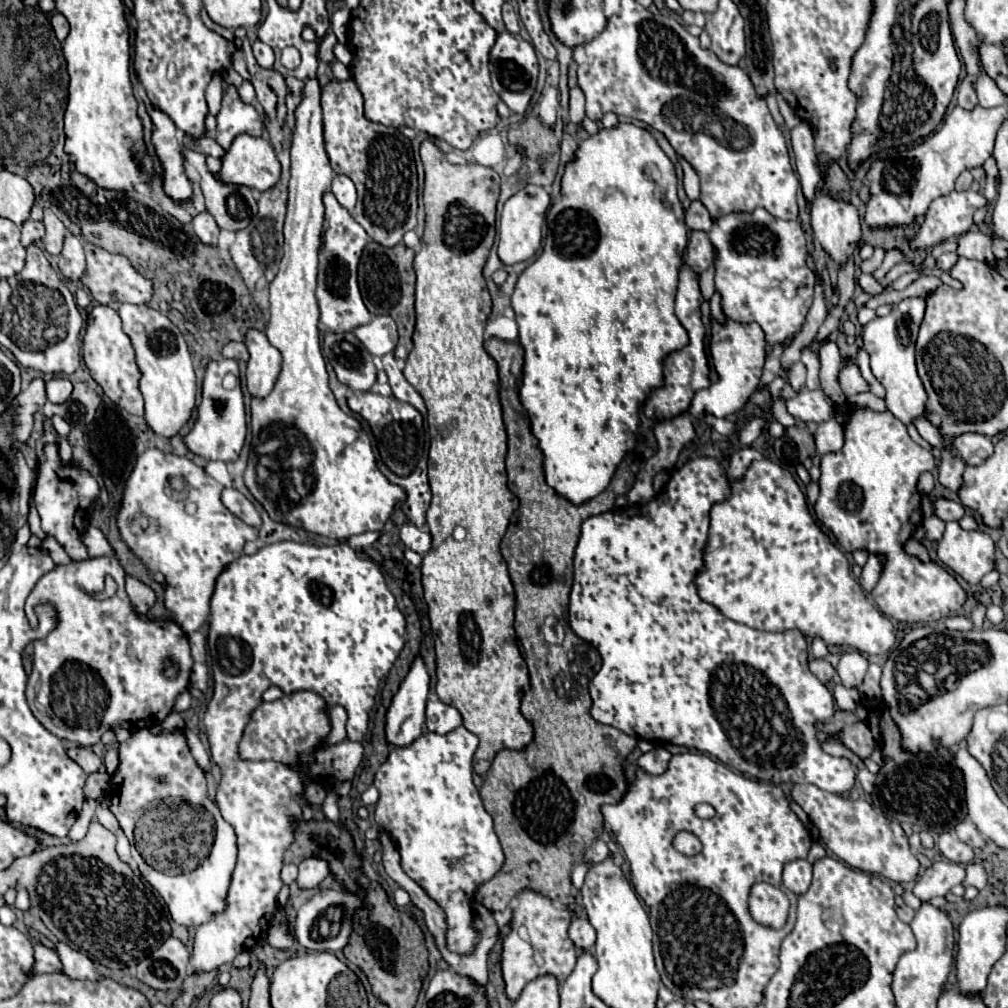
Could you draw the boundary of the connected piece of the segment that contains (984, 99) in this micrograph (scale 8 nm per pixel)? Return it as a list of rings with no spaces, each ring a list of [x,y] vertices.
[[[981,73],[977,79],[977,99],[983,107],[997,107],[1005,103],[1005,95],[999,91],[999,87],[995,87],[991,79],[987,79],[985,73]]]

